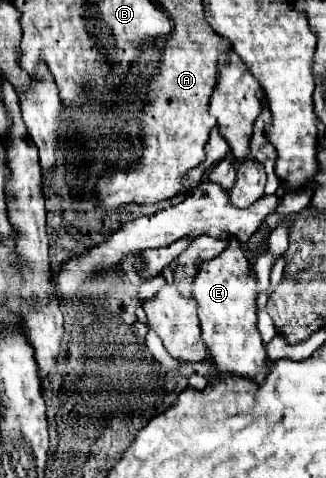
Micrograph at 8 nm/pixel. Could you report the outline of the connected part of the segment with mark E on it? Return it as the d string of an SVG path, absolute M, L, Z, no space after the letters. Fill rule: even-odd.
M230 239L228 249L220 257L200 265L192 283L192 297L198 301L202 339L216 369L222 375L236 375L262 383L268 375L268 359L256 329L256 273L238 241Z

